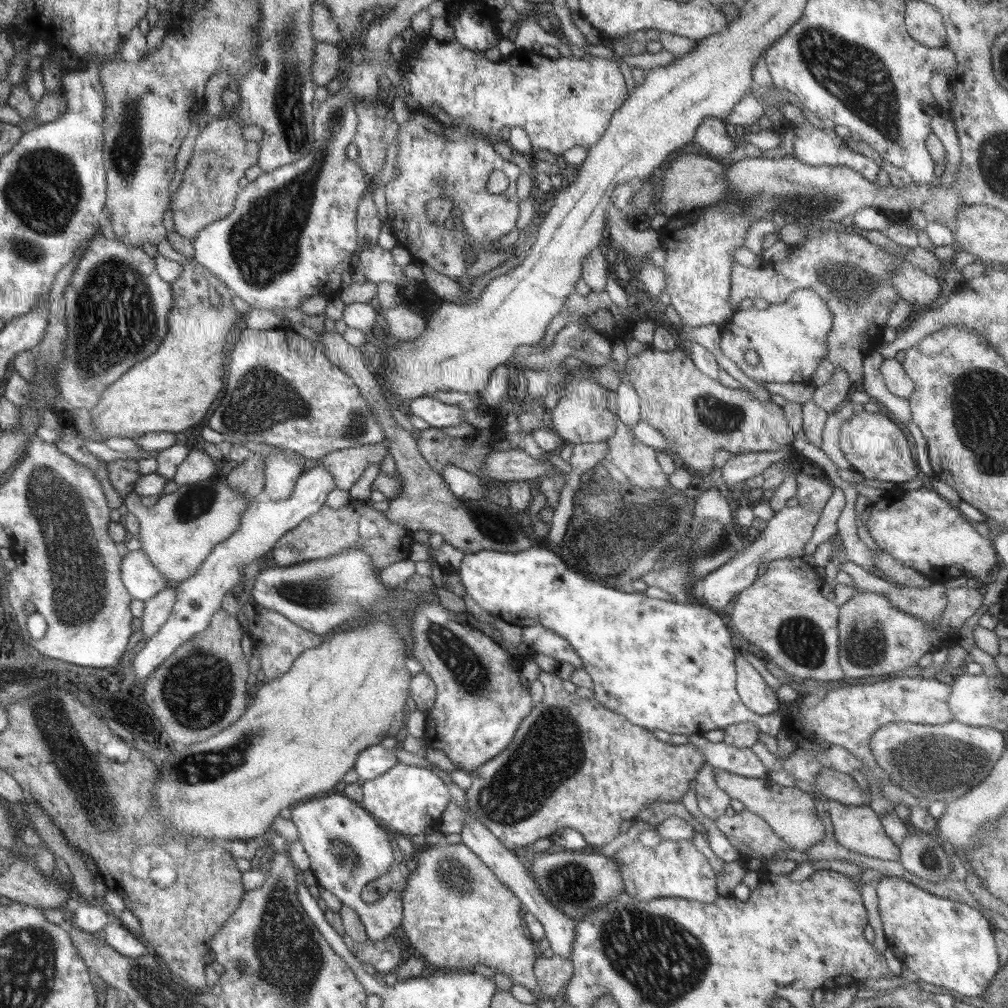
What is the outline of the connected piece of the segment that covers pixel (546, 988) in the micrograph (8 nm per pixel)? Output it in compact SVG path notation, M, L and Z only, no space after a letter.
M553 954L536 959L533 972L545 998L551 999L564 994L574 973L575 968L570 959Z

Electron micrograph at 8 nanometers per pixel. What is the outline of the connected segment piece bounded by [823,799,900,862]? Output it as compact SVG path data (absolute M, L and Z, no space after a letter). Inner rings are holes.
M830 799L823 801L825 802L827 814L829 814L830 820L832 820L835 839L842 846L850 849L853 853L860 853L885 861L899 862L899 847L885 833L881 820L869 805L848 806Z

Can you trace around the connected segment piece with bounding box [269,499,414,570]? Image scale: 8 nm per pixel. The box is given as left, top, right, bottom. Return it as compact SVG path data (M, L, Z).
M351 499L348 505L332 509L324 505L318 513L302 521L295 529L284 533L270 550L271 565L296 566L301 562L330 558L349 548L364 550L371 555L371 561L379 570L409 558L413 532L390 522L382 510L374 508L370 501Z

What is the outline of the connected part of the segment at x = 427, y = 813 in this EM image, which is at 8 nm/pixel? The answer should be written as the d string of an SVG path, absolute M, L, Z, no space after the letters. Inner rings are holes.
M401 763L382 776L365 781L362 790L363 799L360 805L379 819L384 826L409 838L415 834L425 834L427 826L437 827L443 810L451 804L451 792L440 776L430 769Z

